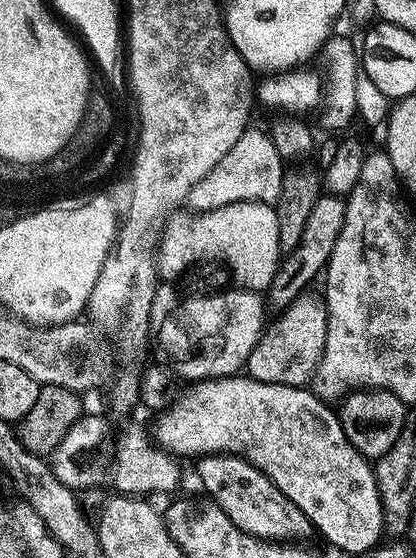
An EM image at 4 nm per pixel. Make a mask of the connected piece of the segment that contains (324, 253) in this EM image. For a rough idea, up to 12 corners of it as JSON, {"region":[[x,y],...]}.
{"region":[[321,196],[269,296],[286,308],[324,273],[347,203]]}

